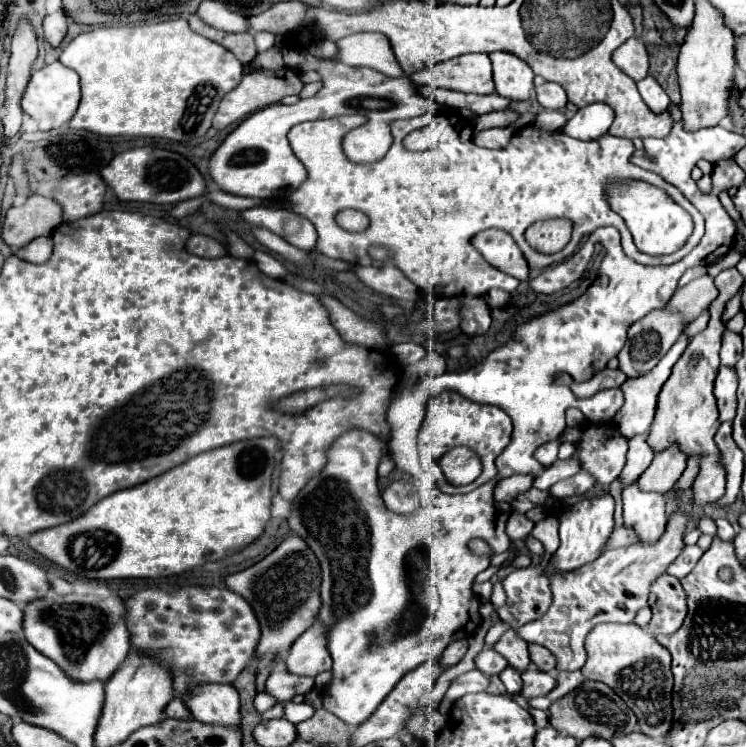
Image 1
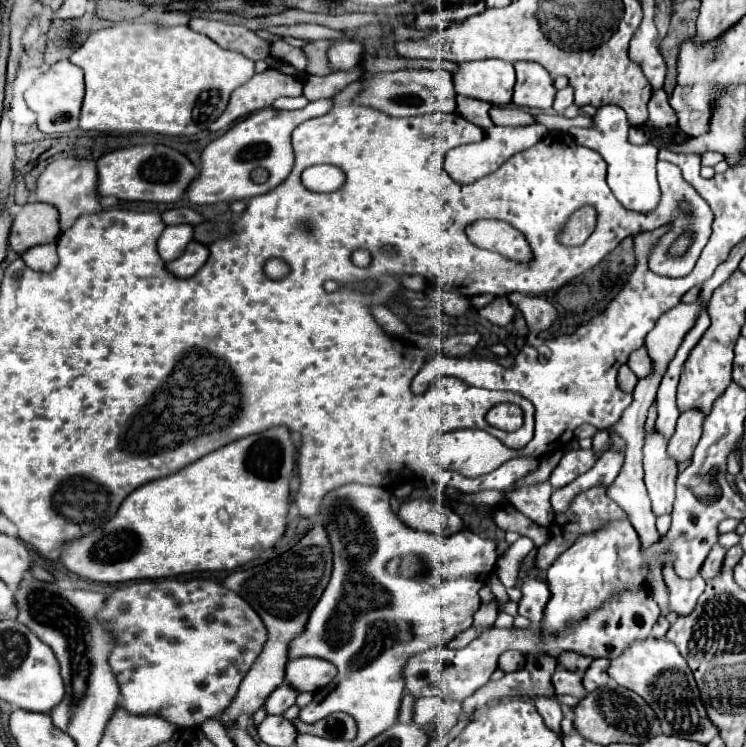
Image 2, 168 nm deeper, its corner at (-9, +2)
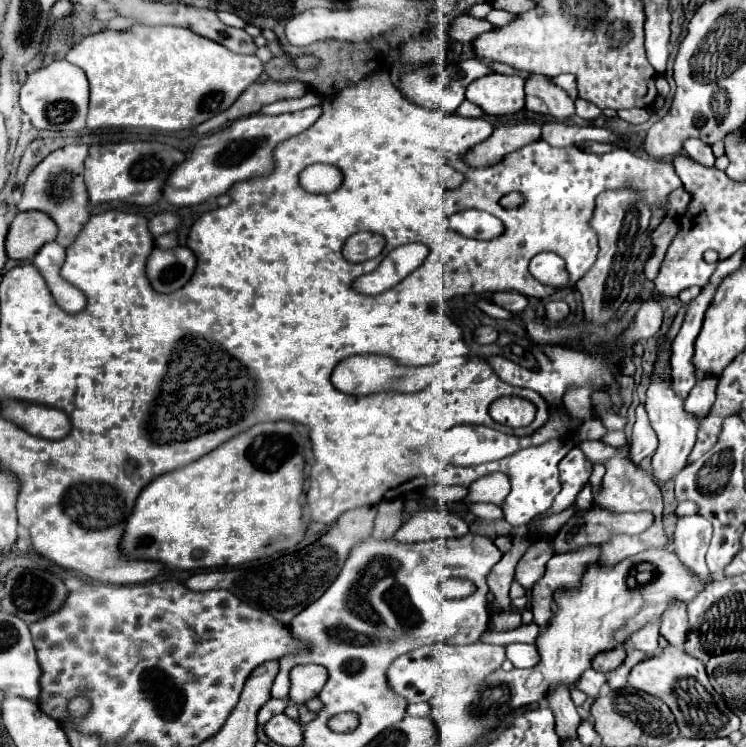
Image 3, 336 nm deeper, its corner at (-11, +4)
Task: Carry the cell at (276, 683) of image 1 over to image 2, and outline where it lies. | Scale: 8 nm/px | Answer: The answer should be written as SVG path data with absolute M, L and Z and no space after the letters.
M282 683L282 685L278 685L272 693L270 693L270 697L268 697L268 701L266 701L266 711L270 713L270 715L282 715L290 705L294 705L296 703L296 697L298 697L298 691L290 685L290 683Z

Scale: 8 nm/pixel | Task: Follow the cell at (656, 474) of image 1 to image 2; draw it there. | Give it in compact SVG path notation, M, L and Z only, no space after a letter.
M686 411L678 417L676 433L668 443L668 455L678 465L690 461L692 451L698 445L700 435L702 435L702 423L704 423L704 417L698 411Z

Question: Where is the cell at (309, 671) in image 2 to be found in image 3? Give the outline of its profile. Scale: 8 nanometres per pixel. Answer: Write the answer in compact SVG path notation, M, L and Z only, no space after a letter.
M298 665L292 669L290 673L290 701L296 705L304 705L306 701L314 699L324 683L328 679L328 671L324 671L324 667L320 665Z

